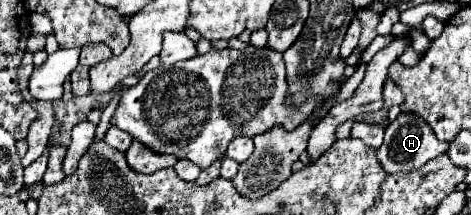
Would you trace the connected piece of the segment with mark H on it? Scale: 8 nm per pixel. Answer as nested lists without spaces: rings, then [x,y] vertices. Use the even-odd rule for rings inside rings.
[[[399,114],[397,120],[385,128],[385,140],[383,140],[381,148],[377,150],[377,156],[379,156],[379,162],[385,172],[397,174],[397,172],[409,172],[409,170],[421,168],[431,158],[447,152],[447,148],[449,148],[449,142],[437,140],[425,120],[421,120],[413,114]]]

